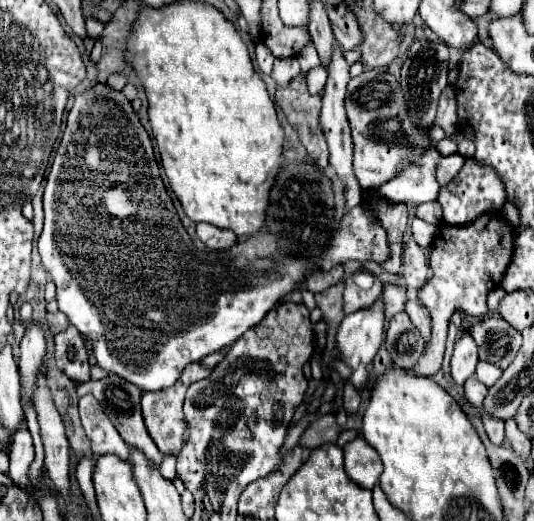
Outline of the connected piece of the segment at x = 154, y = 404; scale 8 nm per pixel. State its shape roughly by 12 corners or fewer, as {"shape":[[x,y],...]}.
{"shape":[[185,367],[173,387],[141,397],[147,431],[163,455],[185,443],[183,399],[211,367]]}

